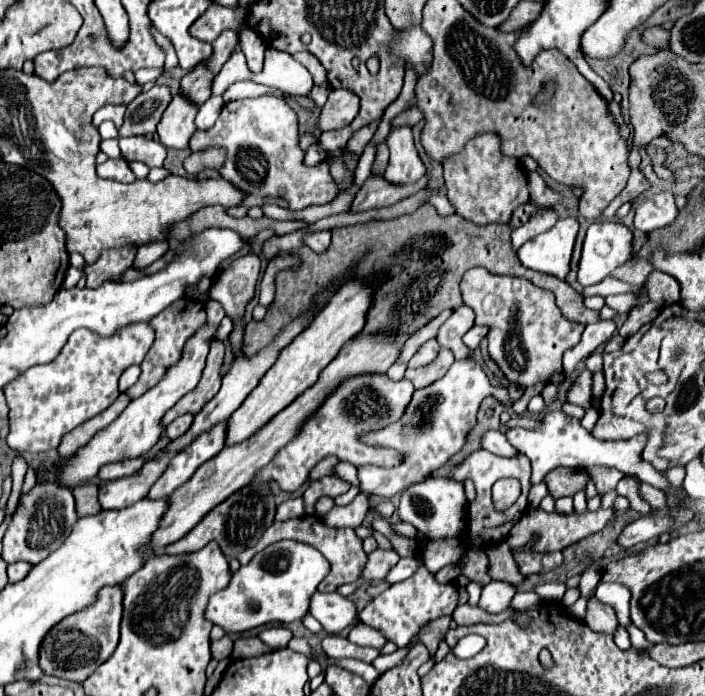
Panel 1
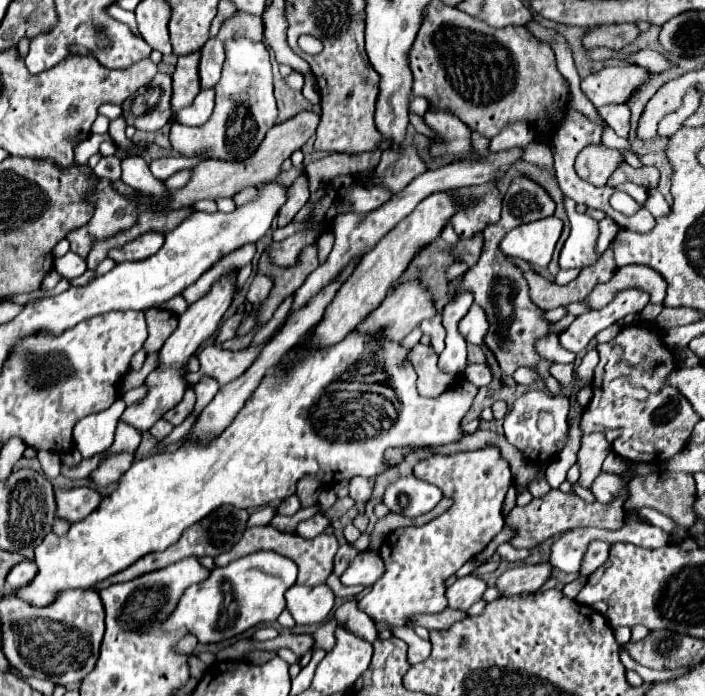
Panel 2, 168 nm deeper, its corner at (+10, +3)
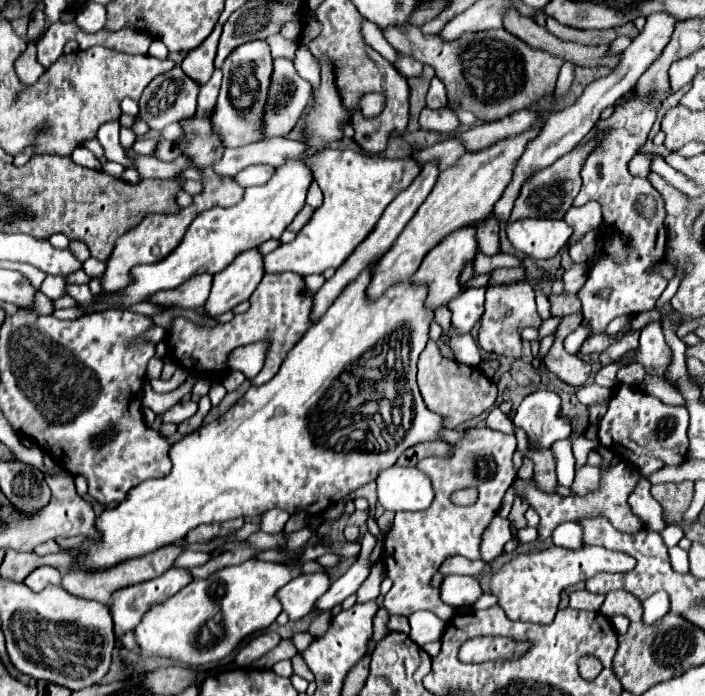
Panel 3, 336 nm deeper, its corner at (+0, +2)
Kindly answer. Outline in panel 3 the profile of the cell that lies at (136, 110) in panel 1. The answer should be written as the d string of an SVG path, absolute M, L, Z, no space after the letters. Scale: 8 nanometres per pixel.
M174 66L146 86L138 102L140 116L148 122L150 130L162 132L168 124L196 112L198 88L198 82L188 78L180 66Z

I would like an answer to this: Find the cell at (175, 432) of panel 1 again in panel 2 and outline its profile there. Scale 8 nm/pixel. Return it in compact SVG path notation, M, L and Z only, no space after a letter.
M160 419L152 429L150 429L150 433L160 441L160 439L164 439L170 431L174 429L174 425L172 423L168 423L168 421L164 421L164 419Z

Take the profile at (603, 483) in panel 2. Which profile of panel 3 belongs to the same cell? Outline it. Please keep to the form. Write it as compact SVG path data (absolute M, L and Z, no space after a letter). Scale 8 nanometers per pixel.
M580 466L576 468L576 474L574 474L574 482L570 486L570 490L578 496L584 496L588 492L592 492L594 488L598 488L598 480L600 480L600 470L594 468L594 466Z

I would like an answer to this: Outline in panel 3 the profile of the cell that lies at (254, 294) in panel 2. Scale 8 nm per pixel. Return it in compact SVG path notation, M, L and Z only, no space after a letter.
M282 272L282 274L264 274L262 282L250 296L250 308L244 314L238 314L238 318L232 318L226 324L216 326L198 326L186 318L174 318L168 334L166 334L166 348L172 362L178 362L178 366L186 368L190 374L198 374L200 378L208 380L220 380L228 372L226 360L232 350L238 346L248 346L254 342L268 342L264 368L258 372L256 378L250 380L252 386L262 386L268 380L274 378L278 372L282 360L286 354L296 346L296 342L306 334L306 330L312 326L310 312L312 312L312 300L314 296L308 294L304 278L296 272Z

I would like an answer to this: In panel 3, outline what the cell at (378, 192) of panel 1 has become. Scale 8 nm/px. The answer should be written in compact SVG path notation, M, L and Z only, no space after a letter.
M478 122L472 126L461 125L453 132L442 133L439 142L436 142L434 146L428 146L428 148L418 150L418 152L414 154L414 158L416 158L420 164L426 164L428 160L438 160L438 162L440 162L440 170L450 168L450 166L466 152L466 148L462 146L462 142L458 140L457 135L477 125Z

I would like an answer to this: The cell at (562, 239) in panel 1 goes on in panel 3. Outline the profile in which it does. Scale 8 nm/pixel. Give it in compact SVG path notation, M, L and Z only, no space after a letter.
M526 218L506 224L506 234L512 246L534 260L556 256L568 242L572 228L564 220Z

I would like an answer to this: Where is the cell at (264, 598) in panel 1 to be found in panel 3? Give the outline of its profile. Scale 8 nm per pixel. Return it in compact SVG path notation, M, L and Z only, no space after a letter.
M359 541L337 542L330 547L317 544L305 550L297 565L246 560L238 566L222 568L210 574L210 578L192 580L170 600L150 606L150 610L142 616L140 624L134 628L134 640L140 648L140 656L150 658L156 654L172 658L184 666L206 666L210 662L218 662L230 656L246 636L266 630L276 620L282 612L276 592L300 574L302 563L328 552L350 557L358 555L360 550Z

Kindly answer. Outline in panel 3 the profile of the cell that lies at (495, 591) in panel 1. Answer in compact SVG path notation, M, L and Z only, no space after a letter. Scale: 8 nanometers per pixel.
M446 576L440 586L440 596L454 608L466 608L482 596L482 588L472 576Z

